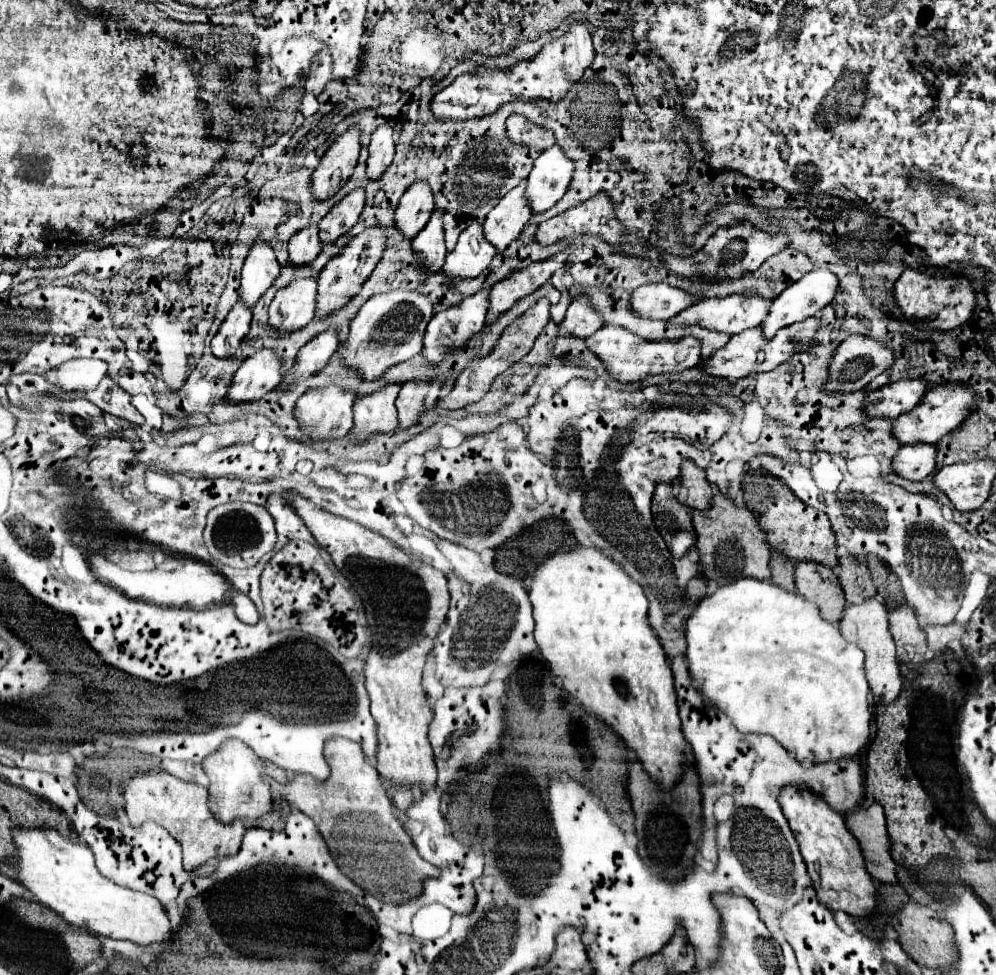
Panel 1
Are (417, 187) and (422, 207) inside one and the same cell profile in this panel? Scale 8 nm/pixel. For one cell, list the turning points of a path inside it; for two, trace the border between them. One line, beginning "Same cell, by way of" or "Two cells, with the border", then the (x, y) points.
Same cell, by way of (424, 207)

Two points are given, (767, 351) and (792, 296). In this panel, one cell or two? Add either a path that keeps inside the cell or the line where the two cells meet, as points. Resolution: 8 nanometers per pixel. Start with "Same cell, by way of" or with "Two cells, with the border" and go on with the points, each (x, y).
Two cells, with the border (759, 327), (762, 331), (762, 336), (767, 341), (770, 341), (772, 338), (775, 338), (778, 330), (802, 322)

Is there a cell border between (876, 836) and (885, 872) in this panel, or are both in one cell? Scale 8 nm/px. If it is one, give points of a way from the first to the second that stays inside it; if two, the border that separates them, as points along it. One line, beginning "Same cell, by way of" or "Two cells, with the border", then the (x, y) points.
Same cell, by way of (881, 854)

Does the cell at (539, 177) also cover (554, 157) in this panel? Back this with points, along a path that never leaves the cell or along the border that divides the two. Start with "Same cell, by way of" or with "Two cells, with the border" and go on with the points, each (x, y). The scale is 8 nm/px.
Same cell, by way of (546, 167)

